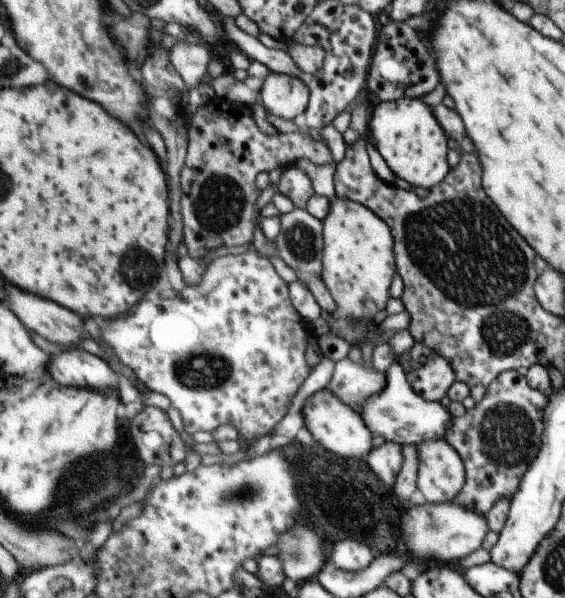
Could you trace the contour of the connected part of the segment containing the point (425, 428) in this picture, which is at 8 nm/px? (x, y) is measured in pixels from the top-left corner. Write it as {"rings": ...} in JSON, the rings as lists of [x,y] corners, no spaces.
{"rings":[[[393,362],[384,371],[384,387],[359,405],[361,415],[368,424],[369,431],[375,436],[383,437],[385,442],[393,442],[400,446],[428,442],[444,437],[445,430],[450,428],[451,415],[439,402],[429,402],[417,395],[407,383],[405,374],[399,363]]]}

